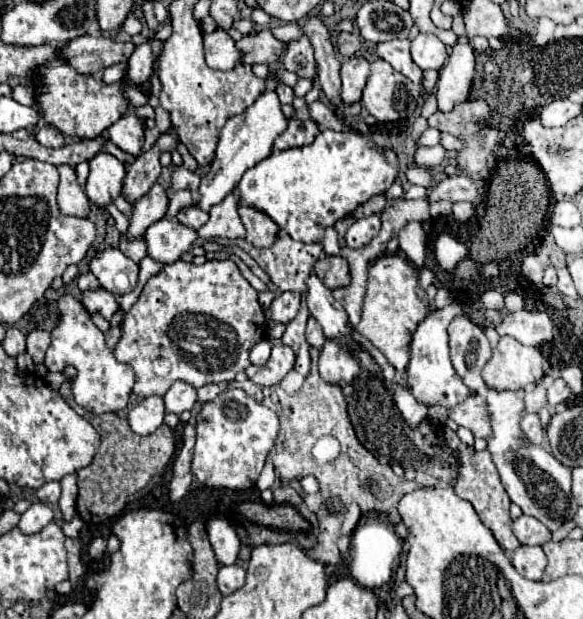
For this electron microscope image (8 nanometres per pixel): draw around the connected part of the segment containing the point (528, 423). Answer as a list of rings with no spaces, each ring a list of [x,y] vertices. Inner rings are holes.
[[[525,413],[521,419],[521,427],[533,443],[543,443],[543,425],[537,413]]]

